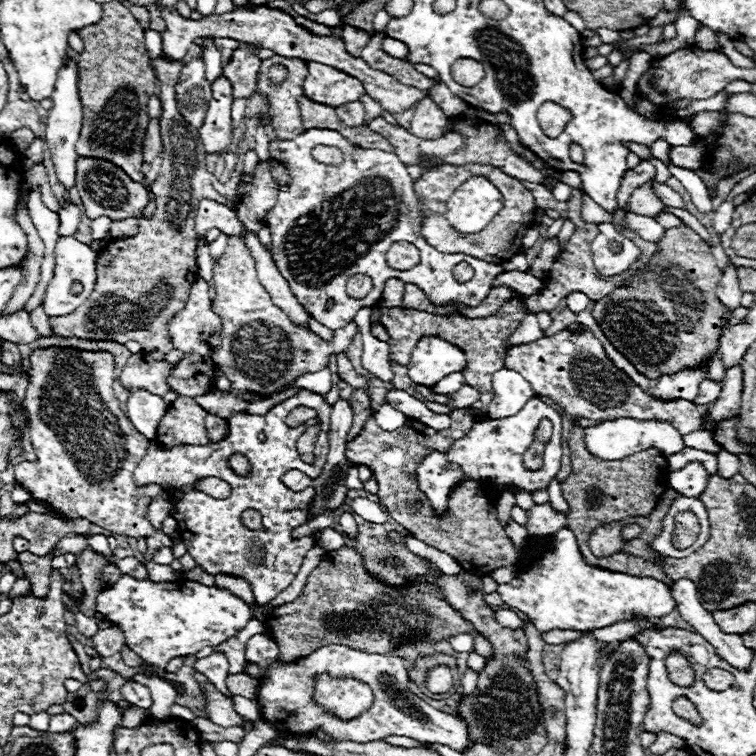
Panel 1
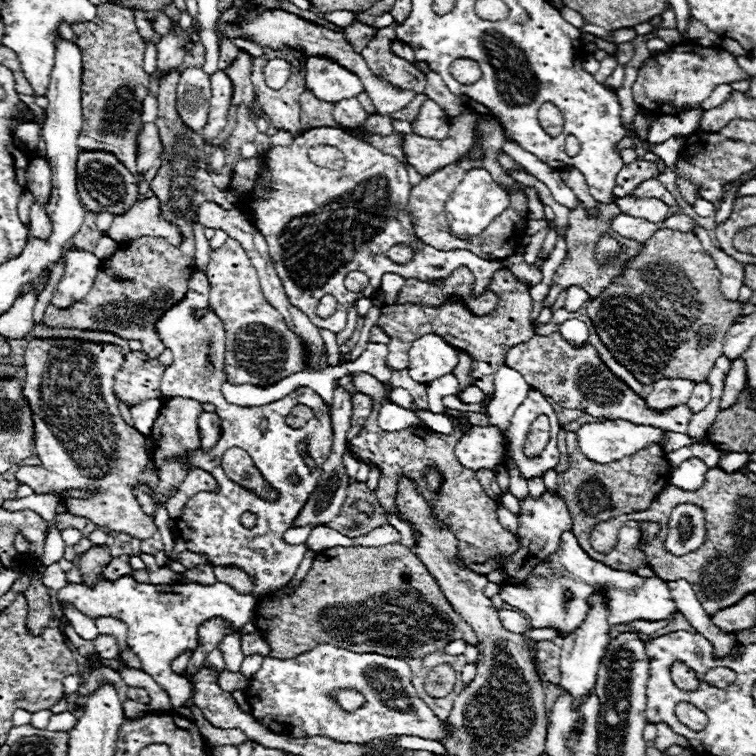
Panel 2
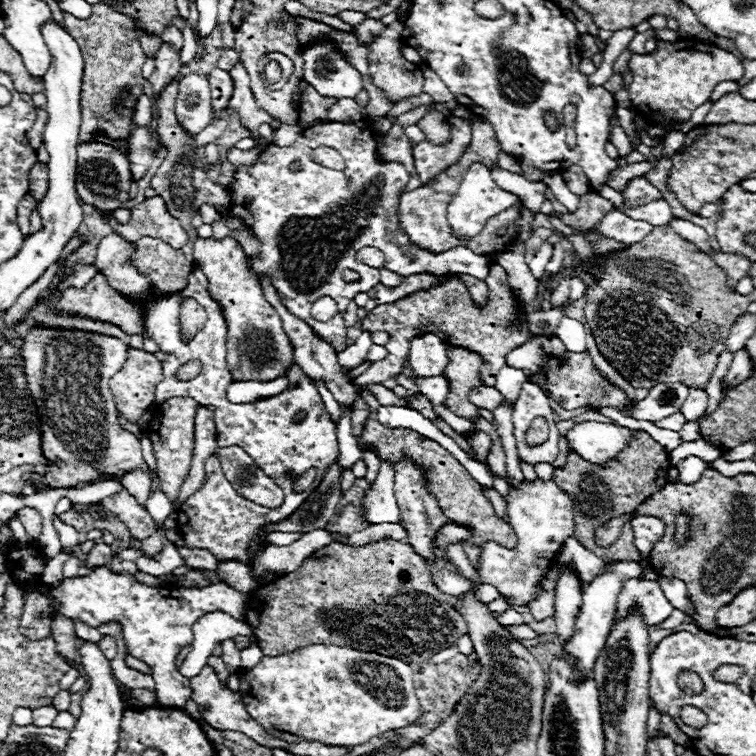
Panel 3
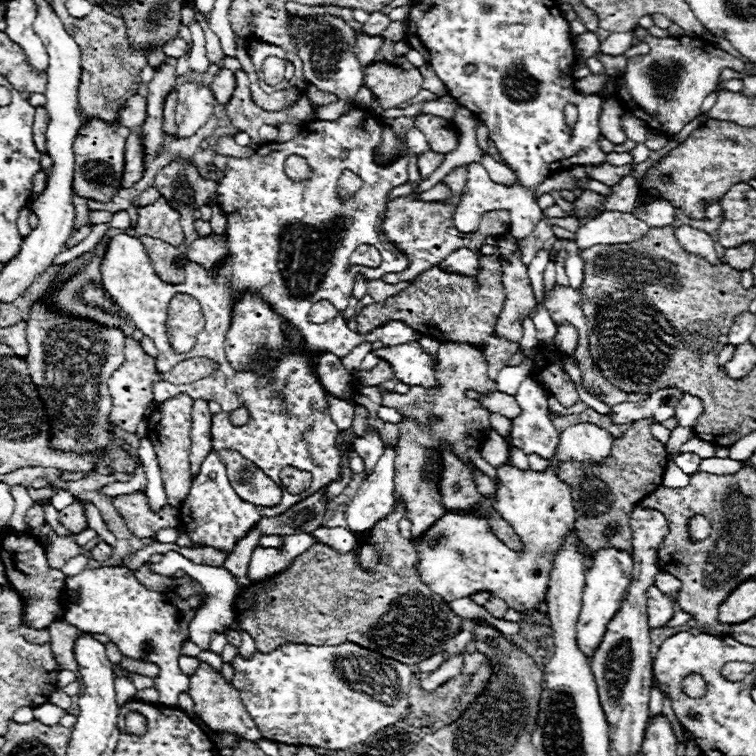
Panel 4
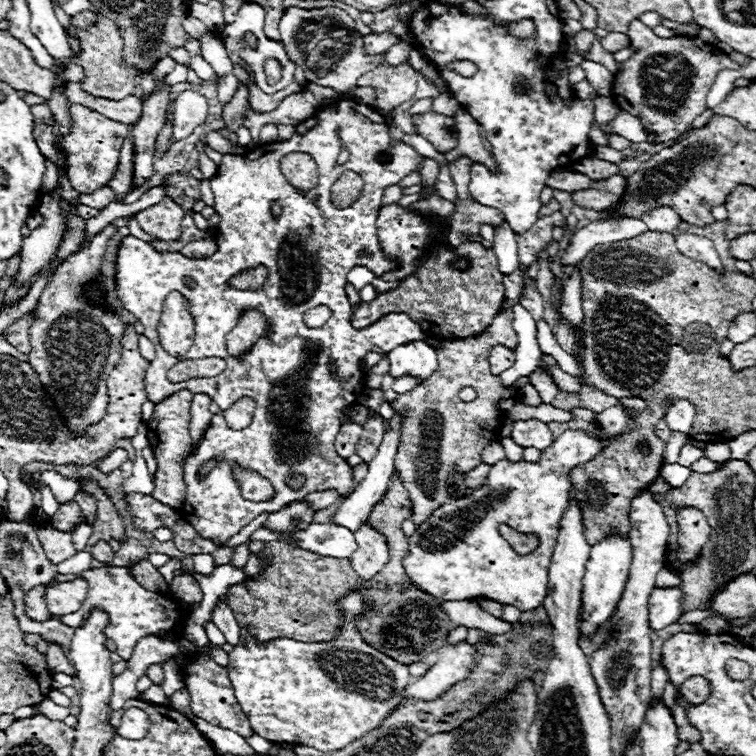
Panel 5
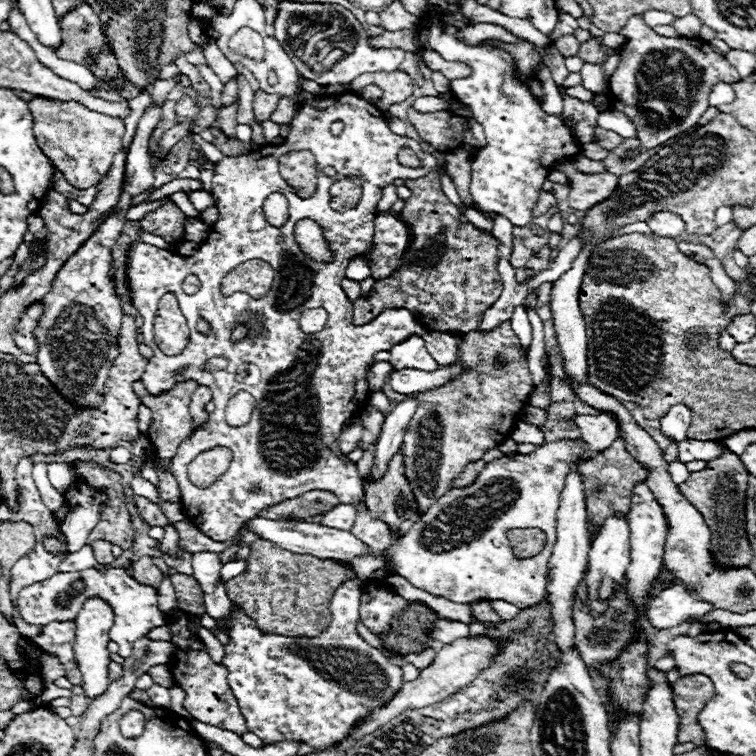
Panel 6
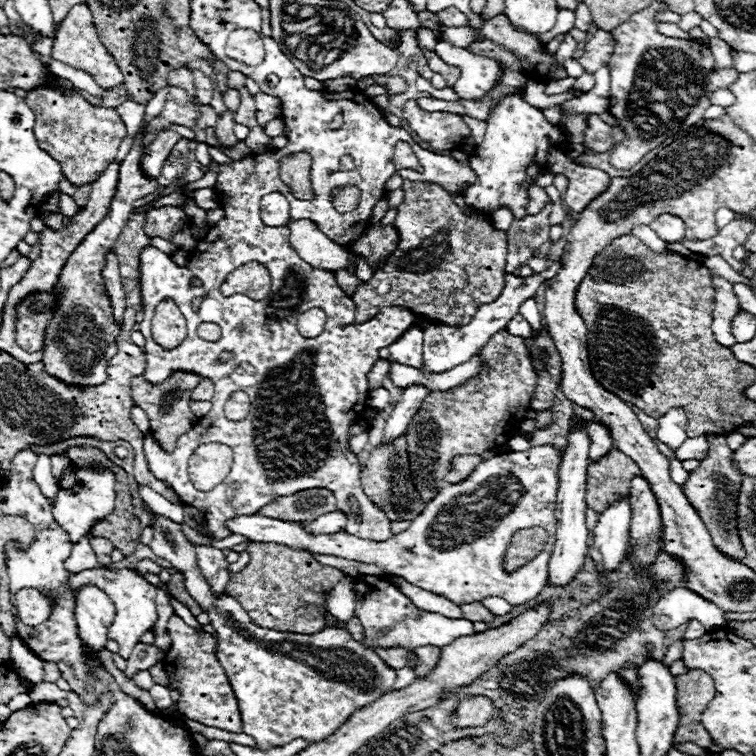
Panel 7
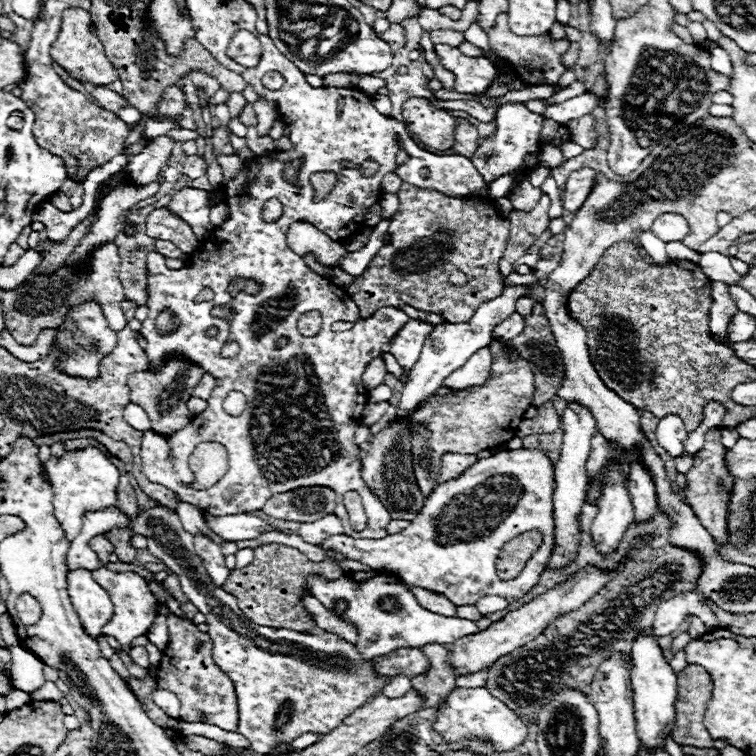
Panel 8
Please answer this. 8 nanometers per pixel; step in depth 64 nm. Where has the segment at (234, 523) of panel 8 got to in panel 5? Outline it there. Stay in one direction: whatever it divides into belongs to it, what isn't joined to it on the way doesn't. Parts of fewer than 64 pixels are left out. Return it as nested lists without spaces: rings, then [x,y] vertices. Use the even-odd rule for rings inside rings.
[[[566,430],[560,434],[554,444],[542,452],[542,460],[538,464],[530,462],[510,462],[500,460],[490,468],[488,482],[480,490],[474,490],[466,498],[450,498],[444,506],[434,510],[434,514],[416,528],[410,538],[410,556],[404,558],[404,568],[410,580],[432,596],[448,602],[448,600],[470,600],[484,596],[488,600],[496,600],[502,604],[516,606],[520,612],[534,610],[542,606],[548,590],[548,566],[552,560],[552,552],[560,532],[560,520],[568,510],[568,472],[584,462],[590,462],[604,450],[604,442],[598,436],[592,436],[586,430]],[[310,524],[302,532],[294,532],[294,534],[276,532],[276,534],[284,536],[284,538],[296,536],[300,540],[300,548],[318,552],[322,556],[350,558],[352,552],[358,548],[354,534],[350,530],[346,530],[342,526],[334,526],[334,524]],[[498,524],[508,524],[514,530],[522,530],[522,534],[538,534],[538,548],[532,554],[518,556],[508,542],[498,534]]]

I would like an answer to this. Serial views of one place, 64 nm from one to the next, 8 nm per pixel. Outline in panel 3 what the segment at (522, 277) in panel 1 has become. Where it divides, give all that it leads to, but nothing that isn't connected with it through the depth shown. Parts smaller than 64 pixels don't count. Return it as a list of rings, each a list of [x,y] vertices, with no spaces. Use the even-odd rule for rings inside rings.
[[[490,264],[490,274],[486,278],[486,286],[490,290],[488,292],[490,304],[486,308],[478,308],[472,302],[464,284],[456,278],[450,278],[446,284],[442,284],[438,288],[430,288],[428,292],[418,292],[418,294],[412,294],[410,298],[404,298],[404,300],[398,300],[392,304],[384,304],[384,306],[376,306],[372,314],[366,314],[362,326],[370,332],[382,330],[382,332],[390,334],[390,356],[384,358],[382,362],[370,366],[364,374],[360,374],[354,380],[354,384],[368,384],[368,382],[382,384],[384,380],[394,378],[396,374],[402,372],[402,364],[406,360],[412,338],[422,336],[422,334],[436,334],[446,344],[462,346],[462,348],[476,352],[484,360],[482,370],[480,370],[480,378],[482,378],[484,386],[494,386],[498,370],[506,364],[506,360],[504,360],[506,354],[510,350],[522,346],[526,340],[530,340],[532,330],[528,326],[524,326],[522,330],[516,330],[510,326],[518,318],[518,298],[516,298],[514,290],[508,286],[508,274],[502,266]]]

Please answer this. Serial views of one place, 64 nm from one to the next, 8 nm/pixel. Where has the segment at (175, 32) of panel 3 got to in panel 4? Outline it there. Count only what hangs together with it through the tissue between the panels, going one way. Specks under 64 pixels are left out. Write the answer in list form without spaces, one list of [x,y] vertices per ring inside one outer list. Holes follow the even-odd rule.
[[[174,38],[172,42],[168,42],[168,44],[164,46],[164,52],[166,52],[168,56],[180,58],[180,56],[186,52],[186,42],[184,42],[182,38]]]

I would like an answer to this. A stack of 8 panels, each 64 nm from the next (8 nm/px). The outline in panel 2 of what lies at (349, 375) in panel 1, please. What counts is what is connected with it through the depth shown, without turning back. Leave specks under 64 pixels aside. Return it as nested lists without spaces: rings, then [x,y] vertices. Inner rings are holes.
[[[350,372],[352,376],[352,384],[358,392],[362,394],[370,394],[376,402],[390,402],[388,396],[384,396],[384,386],[370,374],[366,372]]]

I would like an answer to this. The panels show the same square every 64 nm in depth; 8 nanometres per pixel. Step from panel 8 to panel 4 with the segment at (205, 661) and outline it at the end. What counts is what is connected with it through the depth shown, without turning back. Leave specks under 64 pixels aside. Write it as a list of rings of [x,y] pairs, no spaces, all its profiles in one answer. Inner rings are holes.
[[[202,662],[198,672],[194,676],[190,676],[190,696],[194,700],[194,712],[212,730],[226,730],[226,732],[232,732],[232,734],[240,734],[240,736],[244,736],[244,738],[248,738],[252,742],[262,740],[262,734],[256,728],[256,724],[250,718],[250,714],[246,712],[238,690],[232,684],[228,684],[222,678],[222,674],[216,672],[210,664]]]

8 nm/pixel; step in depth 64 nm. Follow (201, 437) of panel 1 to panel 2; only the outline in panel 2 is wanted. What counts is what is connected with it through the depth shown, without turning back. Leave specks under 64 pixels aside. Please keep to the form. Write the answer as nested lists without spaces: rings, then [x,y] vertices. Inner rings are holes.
[[[172,398],[168,402],[164,402],[162,410],[160,410],[160,416],[156,418],[154,422],[154,428],[152,428],[152,434],[150,434],[150,440],[154,444],[154,456],[156,456],[156,464],[160,466],[160,484],[158,488],[154,490],[154,494],[166,494],[168,498],[176,494],[178,486],[182,484],[184,476],[186,476],[186,470],[184,466],[178,462],[178,456],[182,456],[182,452],[188,452],[188,450],[194,450],[194,448],[200,448],[202,440],[200,440],[200,428],[198,428],[198,418],[202,414],[202,404],[200,402],[194,402],[190,398]]]

